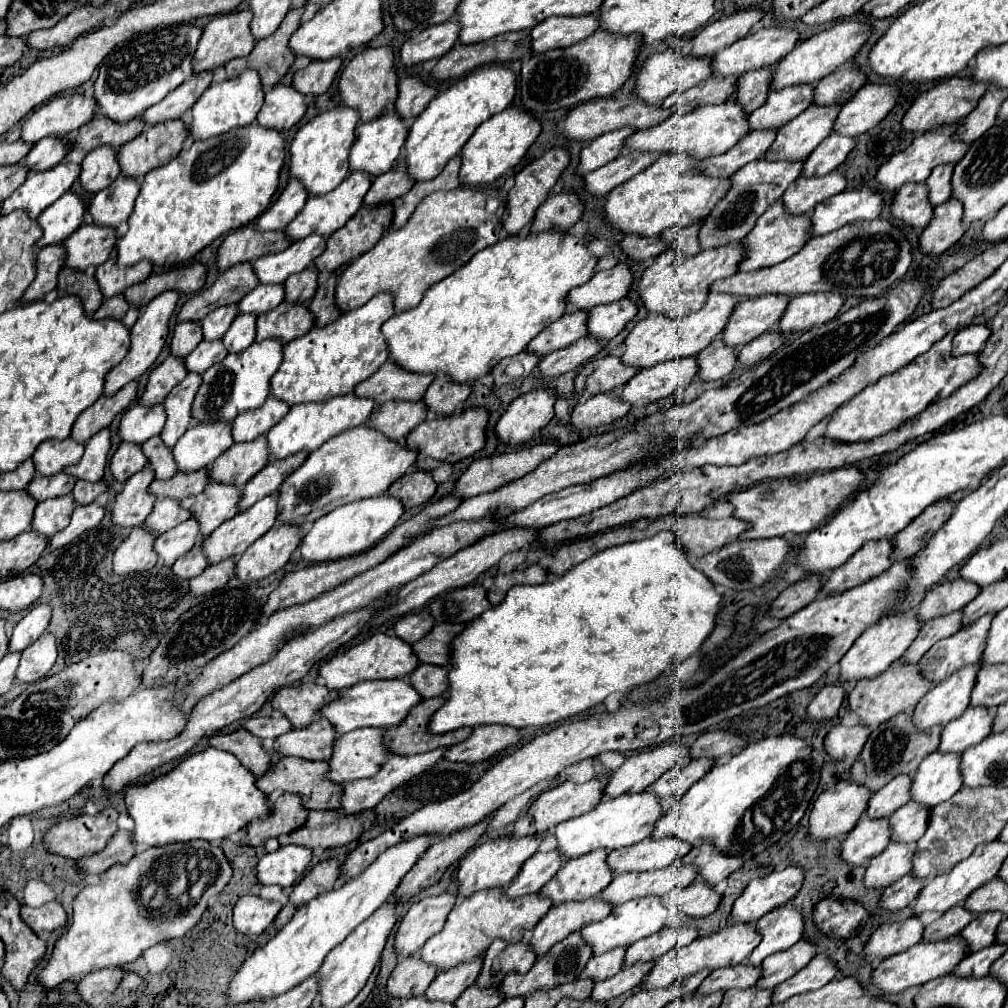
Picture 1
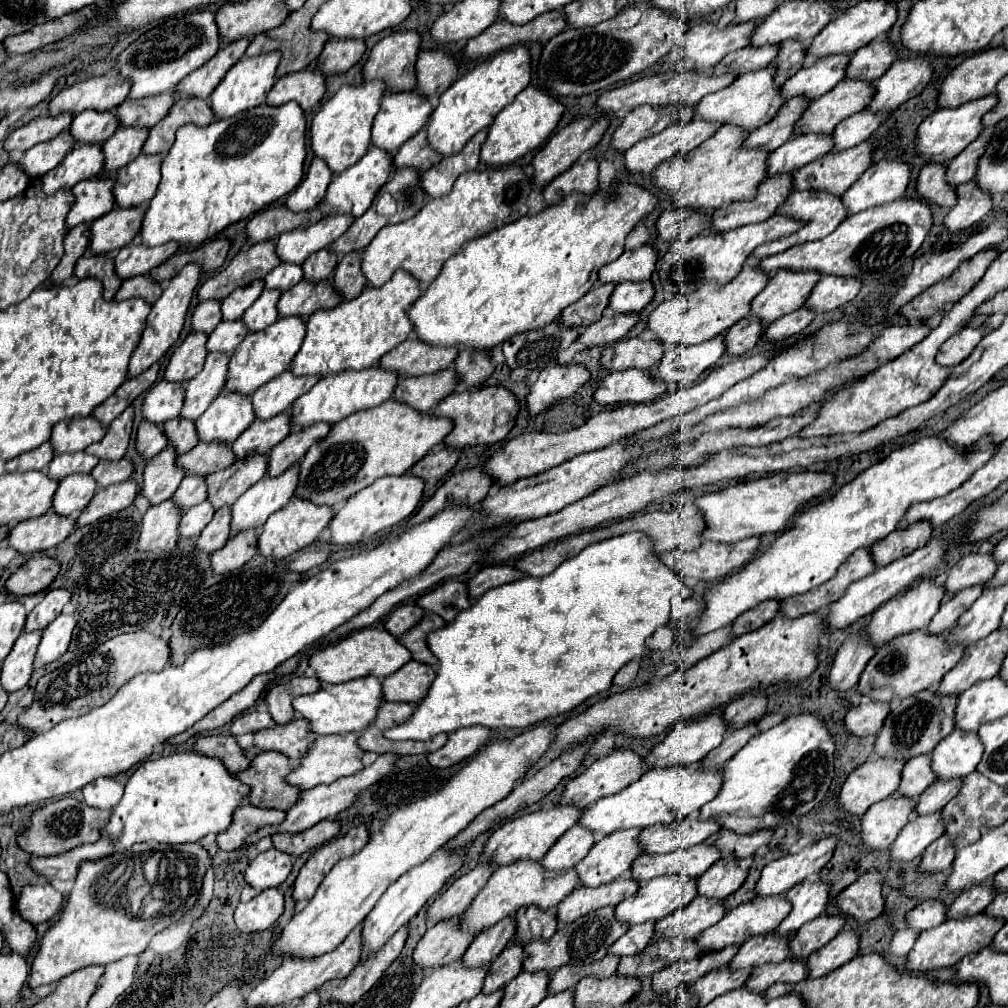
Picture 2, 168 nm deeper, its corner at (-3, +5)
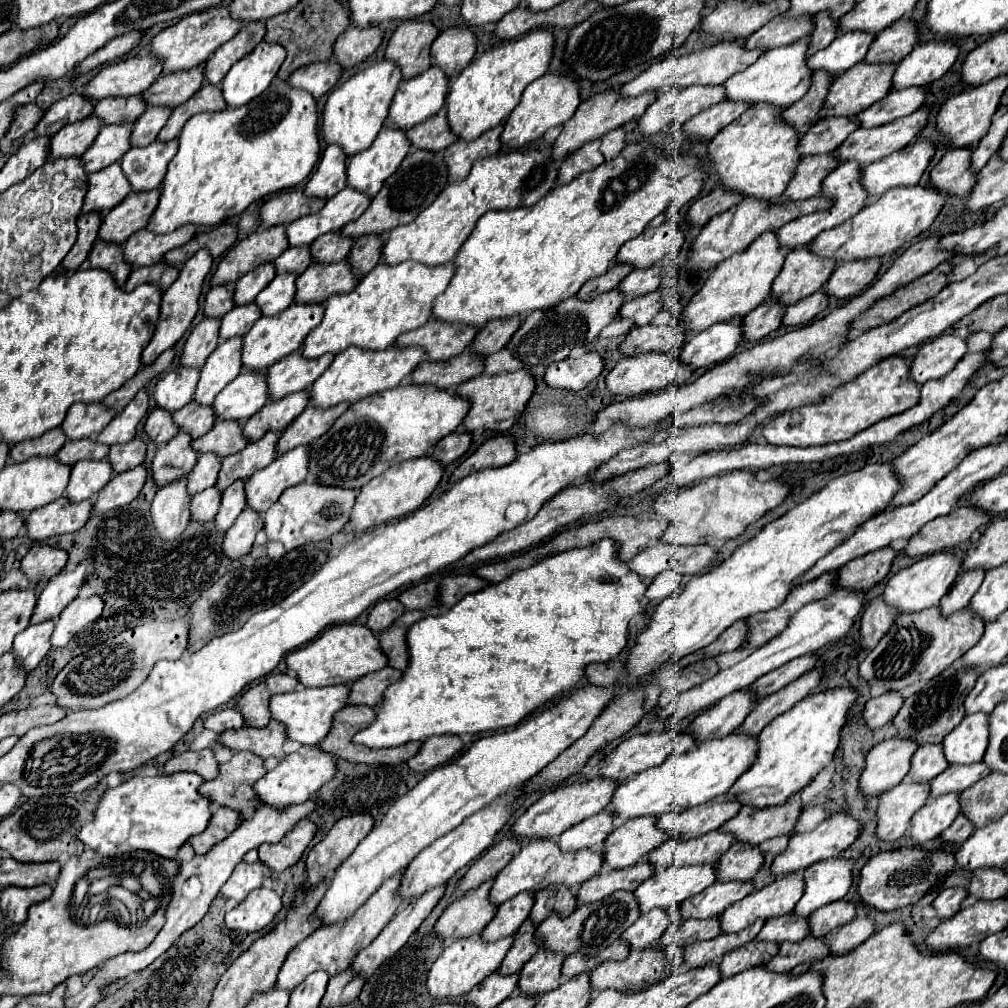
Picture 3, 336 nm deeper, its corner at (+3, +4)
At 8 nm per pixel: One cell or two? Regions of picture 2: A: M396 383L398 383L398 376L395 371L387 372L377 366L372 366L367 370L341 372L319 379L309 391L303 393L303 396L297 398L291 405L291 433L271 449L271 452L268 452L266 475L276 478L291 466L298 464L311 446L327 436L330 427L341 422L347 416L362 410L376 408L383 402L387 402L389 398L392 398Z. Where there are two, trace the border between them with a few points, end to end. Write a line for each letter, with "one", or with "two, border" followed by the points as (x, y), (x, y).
A: two, border (330, 426), (323, 422), (317, 422), (302, 430), (291, 430)

